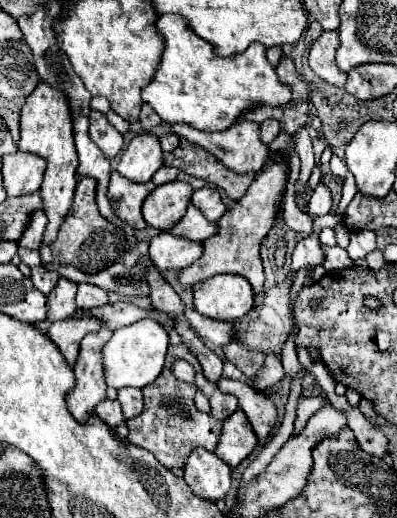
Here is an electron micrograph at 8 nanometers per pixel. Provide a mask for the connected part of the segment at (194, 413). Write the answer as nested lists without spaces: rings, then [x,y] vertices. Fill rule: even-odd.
[[[171,344],[163,372],[159,374],[159,378],[155,382],[151,382],[149,386],[143,388],[143,394],[145,394],[145,408],[143,410],[145,412],[141,412],[137,418],[131,418],[125,422],[129,428],[129,436],[121,440],[123,444],[135,444],[135,446],[141,446],[141,448],[153,452],[155,458],[163,466],[167,466],[167,470],[185,468],[185,458],[189,458],[189,454],[199,446],[213,452],[217,446],[219,434],[221,434],[223,420],[229,414],[233,414],[237,408],[237,398],[233,398],[229,394],[221,394],[221,390],[209,382],[211,412],[209,414],[199,412],[193,404],[193,384],[185,384],[171,374],[171,364],[175,358],[185,358],[197,370],[195,380],[205,380],[201,374],[201,366],[199,366],[197,358],[183,344],[179,344],[179,346]]]

